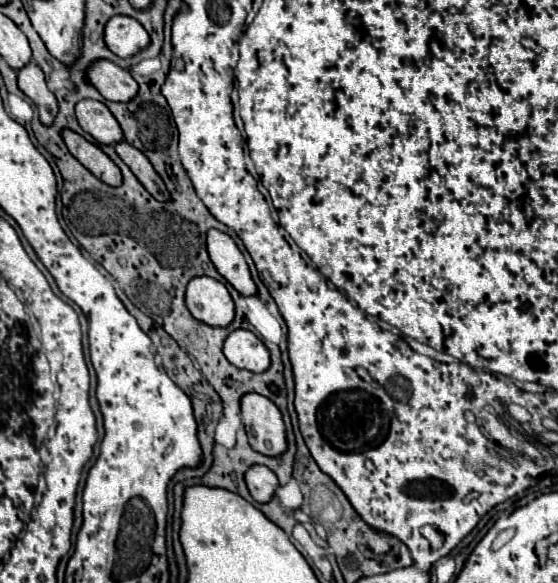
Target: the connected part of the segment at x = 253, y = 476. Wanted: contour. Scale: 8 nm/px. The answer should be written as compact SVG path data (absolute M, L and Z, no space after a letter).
M259 464L247 470L245 480L253 500L259 504L267 504L275 496L275 490L279 486L277 476L267 466L259 466Z

